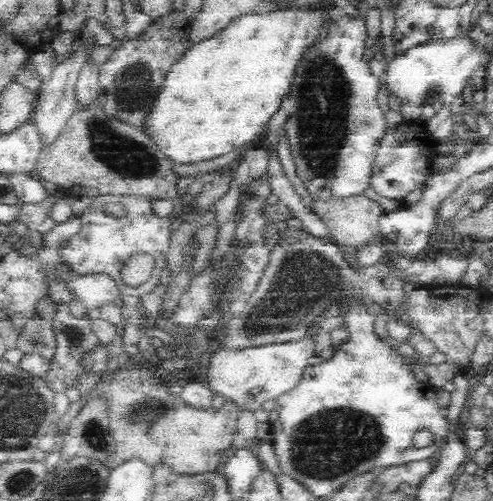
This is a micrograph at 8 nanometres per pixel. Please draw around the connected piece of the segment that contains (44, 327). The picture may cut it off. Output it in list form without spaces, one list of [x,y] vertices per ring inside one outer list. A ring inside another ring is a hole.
[[[34,311],[20,331],[16,341],[16,348],[23,354],[38,354],[49,360],[57,347],[55,332],[51,323],[42,319],[37,311]]]

